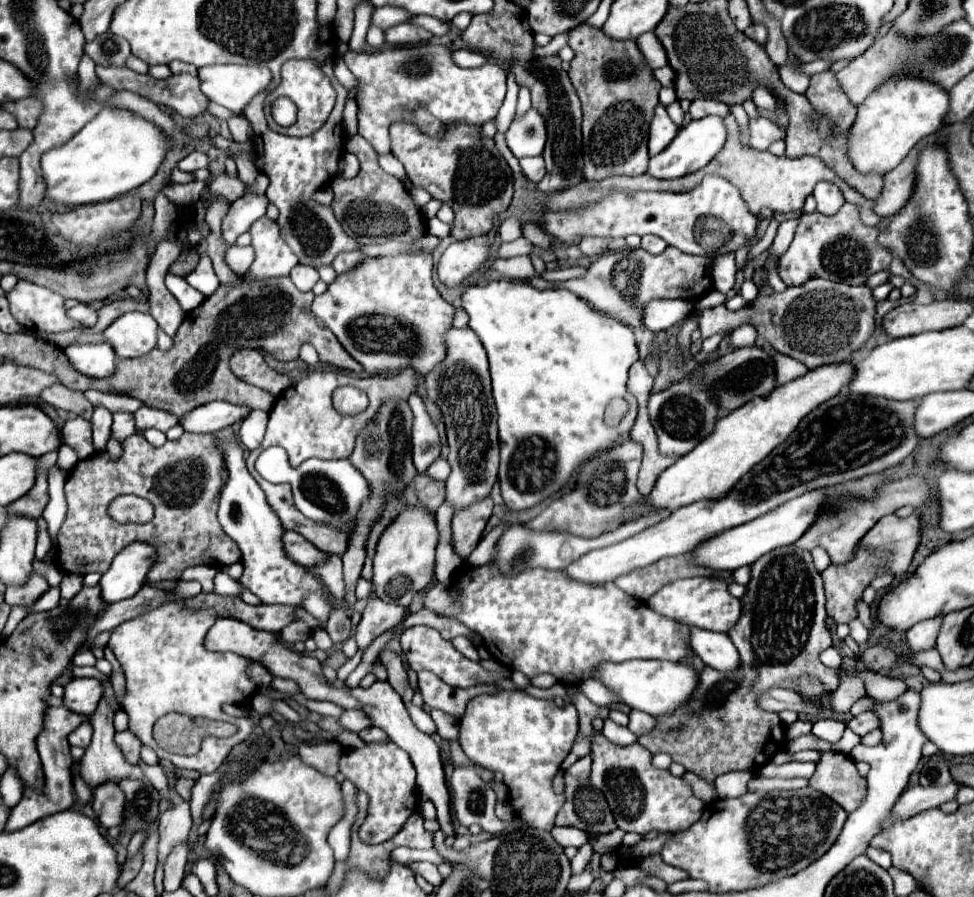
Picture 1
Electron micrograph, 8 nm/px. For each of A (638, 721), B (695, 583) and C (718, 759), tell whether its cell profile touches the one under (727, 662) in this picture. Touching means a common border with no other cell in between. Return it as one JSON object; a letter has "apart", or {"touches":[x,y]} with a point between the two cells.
{"A":"apart","B":{"touches":[709,630]},"C":{"touches":[739,658]}}

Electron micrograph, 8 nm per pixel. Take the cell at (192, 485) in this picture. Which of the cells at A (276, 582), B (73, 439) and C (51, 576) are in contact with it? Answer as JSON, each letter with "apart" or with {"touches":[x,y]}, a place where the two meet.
{"A":{"touches":[219,497]},"B":{"touches":[87,457]},"C":{"touches":[58,567]}}

